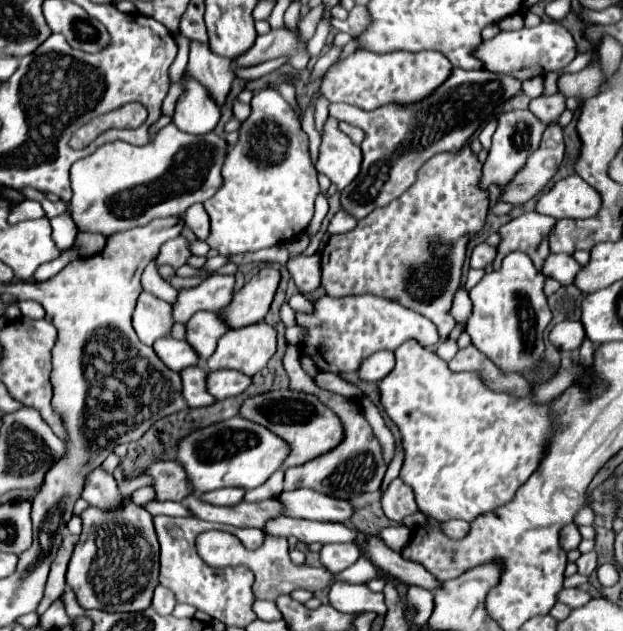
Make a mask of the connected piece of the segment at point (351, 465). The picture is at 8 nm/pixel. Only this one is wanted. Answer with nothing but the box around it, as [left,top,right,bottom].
[282,345,386,499]

